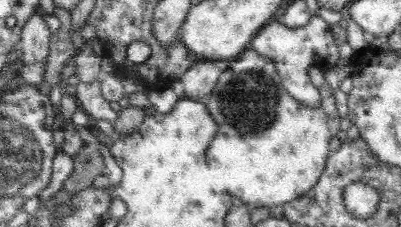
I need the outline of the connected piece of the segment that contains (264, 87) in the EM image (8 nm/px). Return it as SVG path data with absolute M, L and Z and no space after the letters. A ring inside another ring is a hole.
M248 48L243 54L233 59L230 66L223 71L223 76L217 82L210 100L205 103L219 124L219 134L216 135L216 140L208 152L208 161L212 161L216 184L226 188L234 200L238 198L244 201L251 209L281 205L298 199L318 182L326 166L328 140L338 132L340 119L334 105L333 90L324 80L323 71L323 68L316 66L307 68L310 82L320 95L321 101L318 108L312 108L290 96L282 85L279 73L275 71L275 65L252 48ZM234 128L242 136L232 136L232 142L230 142L230 136L224 136L224 134L226 132L232 134Z

